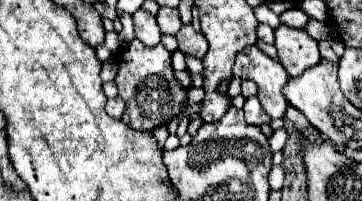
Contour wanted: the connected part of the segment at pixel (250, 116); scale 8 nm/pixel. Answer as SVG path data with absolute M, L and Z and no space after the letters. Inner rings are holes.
M249 97L249 99L245 101L243 111L245 111L245 121L247 121L249 125L261 127L261 125L265 125L265 123L271 123L271 117L261 109L261 103L257 101L257 97Z

